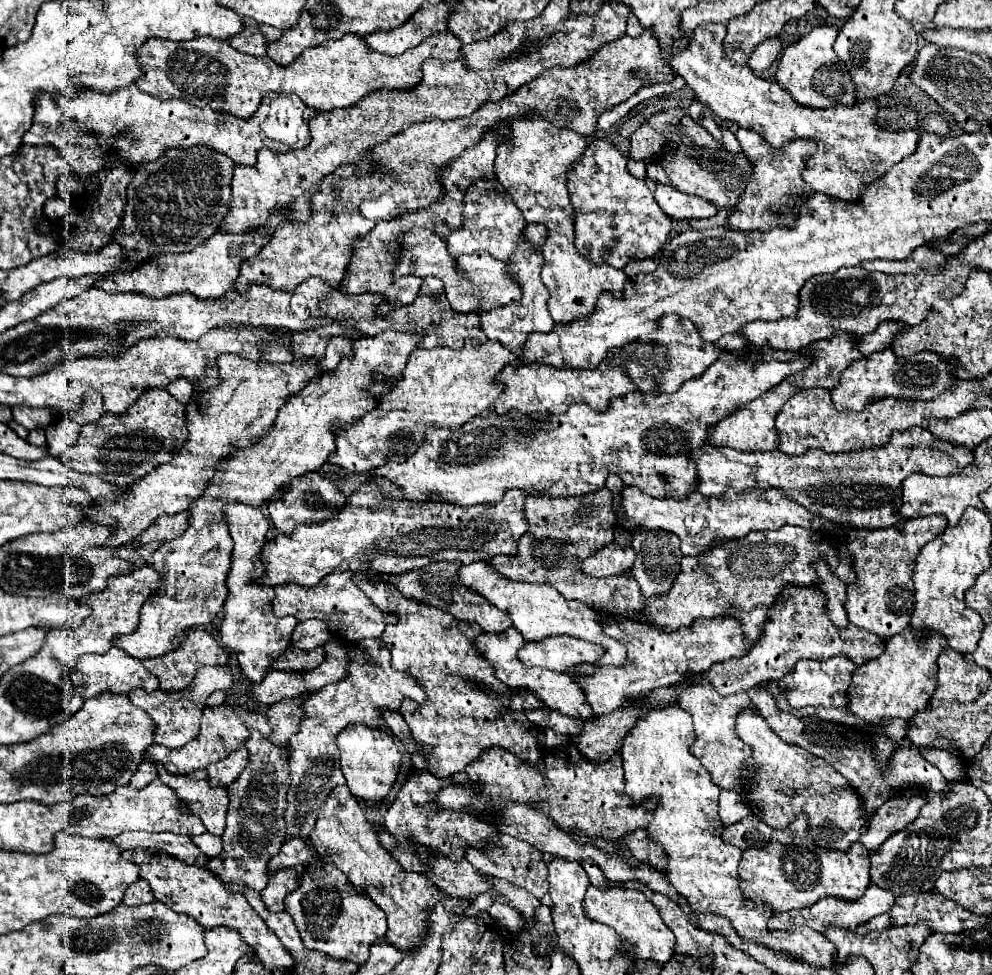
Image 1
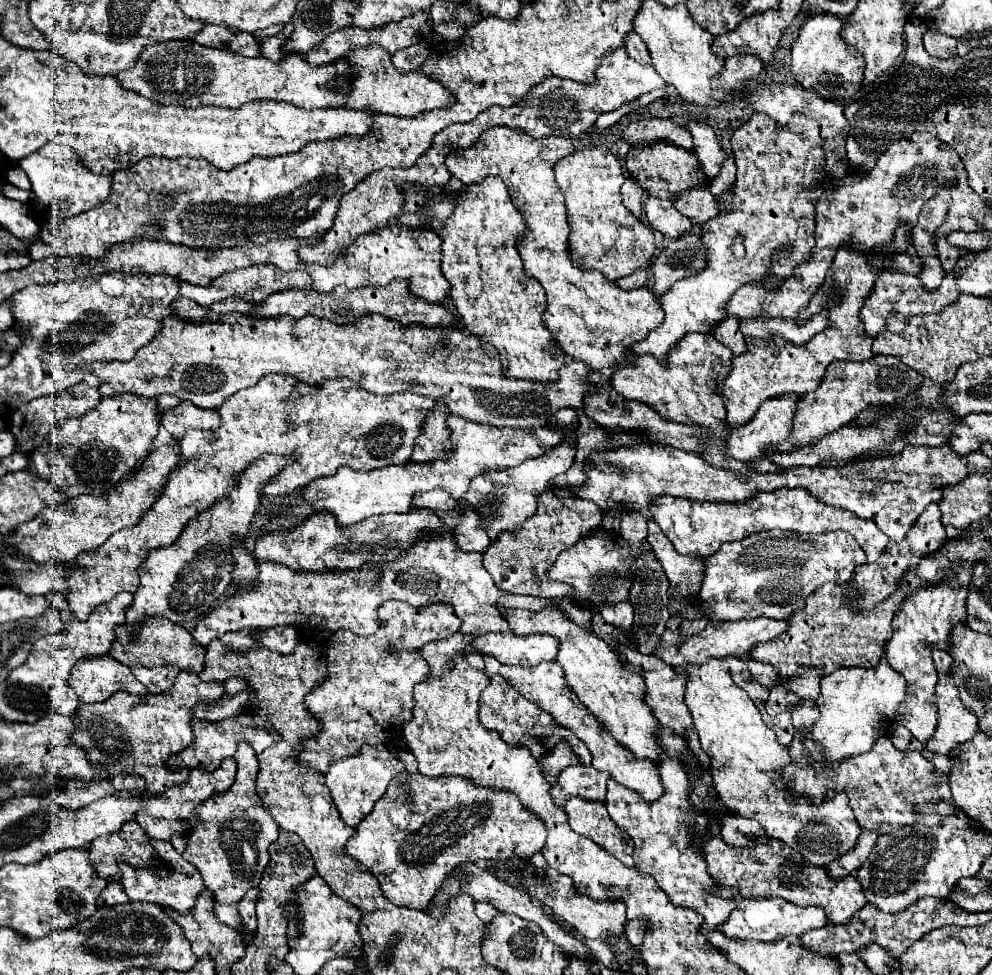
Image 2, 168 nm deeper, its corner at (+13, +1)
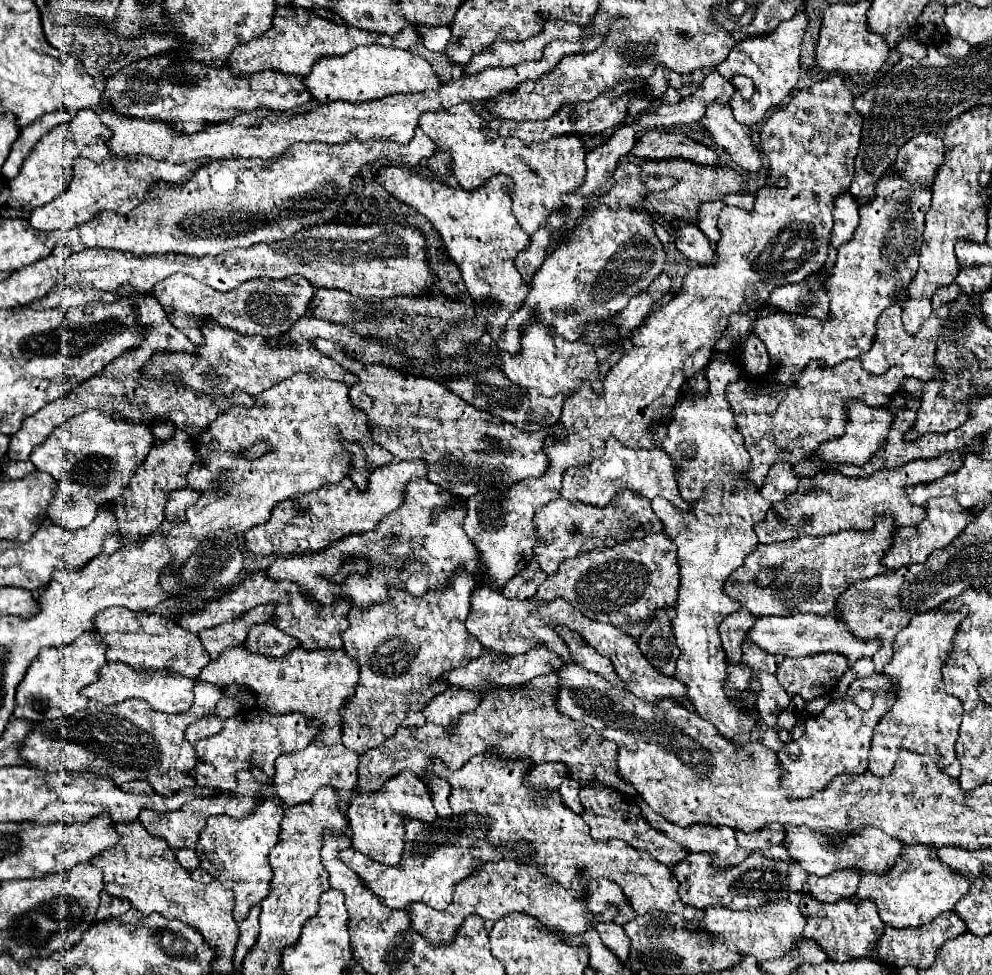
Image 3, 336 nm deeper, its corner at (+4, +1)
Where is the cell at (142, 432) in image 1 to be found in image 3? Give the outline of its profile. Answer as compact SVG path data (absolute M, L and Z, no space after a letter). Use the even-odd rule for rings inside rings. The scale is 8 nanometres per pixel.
M98 410L82 412L54 430L44 444L32 450L30 456L40 472L48 472L56 480L56 496L50 504L52 522L68 530L88 526L100 504L124 494L136 468L144 462L144 456L148 456L154 442L156 436L152 426L128 420L122 414L112 416L110 412Z

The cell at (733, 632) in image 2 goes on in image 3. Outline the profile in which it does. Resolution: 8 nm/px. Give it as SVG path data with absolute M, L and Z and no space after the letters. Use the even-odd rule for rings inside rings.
M798 614L798 616L764 616L758 618L756 624L746 632L746 638L754 642L758 648L762 648L768 654L774 656L812 656L820 652L838 652L848 656L850 664L854 664L858 658L872 656L880 648L880 640L856 640L834 616L816 616L816 614Z

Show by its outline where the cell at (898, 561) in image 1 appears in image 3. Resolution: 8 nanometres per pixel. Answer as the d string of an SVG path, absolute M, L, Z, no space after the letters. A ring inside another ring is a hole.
M932 498L926 504L926 518L916 524L916 526L908 526L908 528L900 528L892 546L888 548L886 556L882 558L882 566L886 566L888 570L898 570L906 564L914 564L914 562L924 562L934 550L938 548L946 548L964 528L966 524L972 520L972 514L966 508L960 508L960 504L956 504L956 500L952 498Z

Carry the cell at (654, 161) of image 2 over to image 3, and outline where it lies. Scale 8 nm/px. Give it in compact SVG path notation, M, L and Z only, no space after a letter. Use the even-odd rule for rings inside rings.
M668 158L668 160L644 160L640 164L642 174L644 176L674 176L676 184L672 186L672 190L666 192L650 192L646 196L646 206L660 214L664 218L664 222L672 222L678 218L684 218L688 222L696 222L696 208L702 202L710 202L710 200L720 200L724 194L728 192L736 192L736 190L746 190L746 182L742 178L742 174L738 174L736 170L724 170L720 166L702 166L690 160L682 160L682 158Z

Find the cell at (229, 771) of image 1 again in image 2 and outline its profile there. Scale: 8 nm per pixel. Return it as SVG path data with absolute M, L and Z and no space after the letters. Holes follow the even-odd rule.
M233 757L223 760L219 770L215 770L215 772L203 772L203 770L195 768L195 770L191 770L189 778L183 784L169 788L163 795L147 796L143 800L143 808L135 814L135 822L153 840L171 840L171 836L175 836L175 834L183 836L187 832L187 822L189 822L191 812L201 802L205 802L209 796L215 796L215 794L231 788L231 784L235 782L236 774L237 764Z

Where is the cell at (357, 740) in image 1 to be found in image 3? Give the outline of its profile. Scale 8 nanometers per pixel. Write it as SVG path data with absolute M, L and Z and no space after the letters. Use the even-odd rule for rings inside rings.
M400 772L384 782L376 792L354 792L348 808L350 828L352 828L352 846L362 854L368 854L372 860L396 866L400 862L404 846L404 818L418 818L424 822L434 822L438 818L430 794L422 780L414 772Z

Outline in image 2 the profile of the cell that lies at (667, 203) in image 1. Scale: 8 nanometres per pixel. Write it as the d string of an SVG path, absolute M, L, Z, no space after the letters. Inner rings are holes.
M647 198L645 218L653 230L657 230L663 236L673 238L673 240L687 234L693 228L693 222L687 220L683 214L679 214L669 200Z

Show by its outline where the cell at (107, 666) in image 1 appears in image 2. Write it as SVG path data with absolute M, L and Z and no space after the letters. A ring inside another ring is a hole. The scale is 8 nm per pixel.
M111 656L79 660L73 666L67 684L71 690L75 690L83 704L107 700L119 690L137 696L147 694L147 688L139 680L135 680L131 670L117 660L111 660Z

